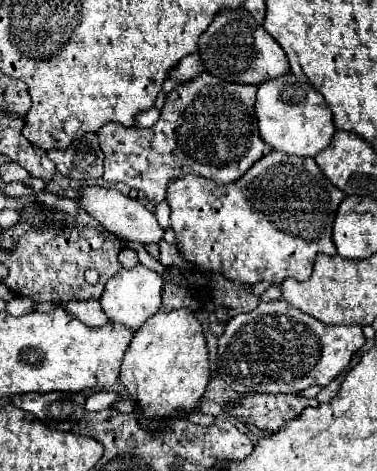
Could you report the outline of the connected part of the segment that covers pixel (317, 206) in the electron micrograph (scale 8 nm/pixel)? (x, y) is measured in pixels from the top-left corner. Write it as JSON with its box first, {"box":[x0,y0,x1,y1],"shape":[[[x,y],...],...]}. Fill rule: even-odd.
{"box":[166,151,344,285],"shape":[[[270,151],[238,183],[226,183],[226,187],[198,179],[198,175],[174,179],[166,203],[170,205],[176,247],[184,261],[234,283],[268,281],[280,285],[286,277],[306,281],[318,253],[336,255],[332,221],[344,197],[322,175],[312,157],[292,163],[288,155]]]}

